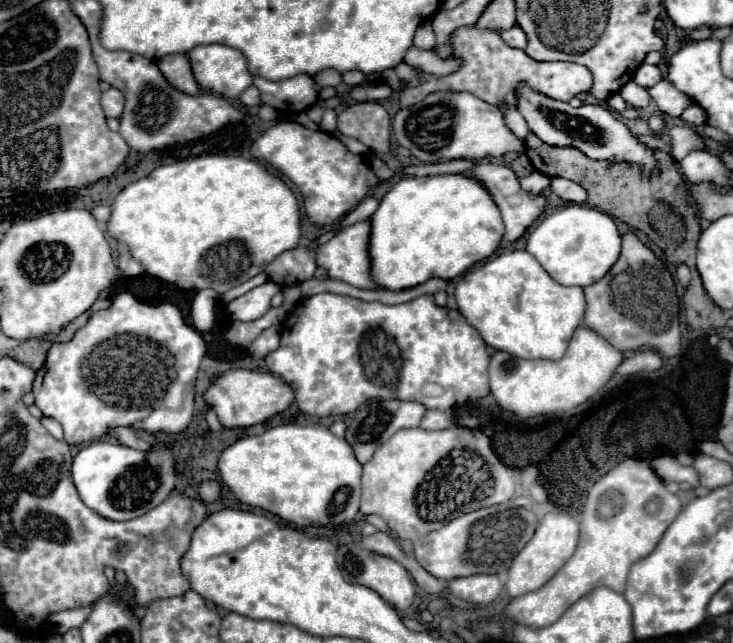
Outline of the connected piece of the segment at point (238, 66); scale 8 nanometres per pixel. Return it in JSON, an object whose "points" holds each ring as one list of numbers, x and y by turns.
{"points":[[199,45,187,55,197,83,215,95,237,99,253,83,245,55,233,47]]}

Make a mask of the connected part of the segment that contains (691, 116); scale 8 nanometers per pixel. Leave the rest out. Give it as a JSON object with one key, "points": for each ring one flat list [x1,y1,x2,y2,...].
{"points":[[691,105,683,113,683,121,689,123,689,125,703,125,707,121,707,117,705,117,705,111,699,105]]}

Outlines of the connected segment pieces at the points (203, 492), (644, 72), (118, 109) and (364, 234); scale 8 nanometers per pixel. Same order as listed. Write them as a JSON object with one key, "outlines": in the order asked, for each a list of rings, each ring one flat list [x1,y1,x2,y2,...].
{"outlines":[[[213,479,201,483,201,487,199,487,199,497,203,499,205,505,219,501,219,499,221,499,221,485,219,485,217,481,213,481]],[[643,63,643,65,637,69,633,81,635,81,639,87,647,89,647,85,657,85,657,83,661,81,661,71,659,71,657,65,647,65,647,63]],[[115,87,107,89,107,91,103,93,103,97,101,97,101,107,103,107,103,111,105,111,105,117,115,117,115,119,119,119,121,113,123,113,123,105,125,105,125,97,123,97,123,93,121,93,119,89,115,89]],[[371,221,353,223,351,227,341,227,335,237,331,237,327,243,317,247,315,261,319,267,323,267,329,275,329,279,337,279,343,283,349,283,359,289,383,289,379,287,371,277,371,257,369,257,369,235,371,235]]]}

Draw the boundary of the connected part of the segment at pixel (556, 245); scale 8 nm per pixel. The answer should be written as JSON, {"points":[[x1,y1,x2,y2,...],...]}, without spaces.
{"points":[[569,205,547,215,529,235,527,251,561,285,587,287,599,281,621,253,621,233,611,215,587,205]]}

